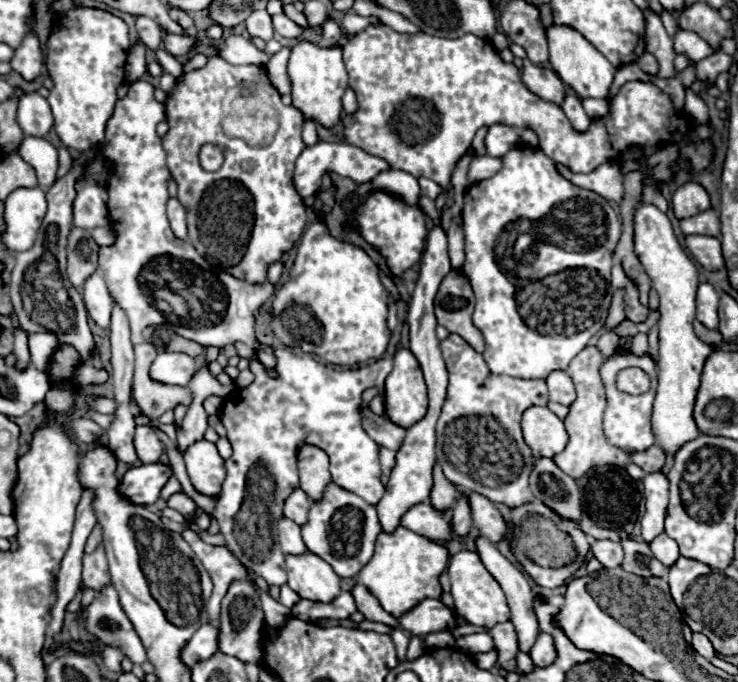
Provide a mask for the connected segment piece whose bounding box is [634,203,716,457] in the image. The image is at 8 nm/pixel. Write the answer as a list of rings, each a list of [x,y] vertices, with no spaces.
[[[640,203],[634,213],[634,251],[652,279],[660,295],[660,353],[658,353],[658,389],[652,411],[652,431],[664,455],[674,457],[682,445],[700,435],[694,421],[694,403],[700,387],[700,375],[706,359],[716,351],[714,345],[694,335],[694,299],[698,287],[698,271],[690,257],[682,251],[672,223],[656,205]]]

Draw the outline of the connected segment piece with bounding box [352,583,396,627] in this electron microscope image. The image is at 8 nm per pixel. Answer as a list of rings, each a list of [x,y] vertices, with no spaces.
[[[356,585],[352,589],[352,595],[354,595],[354,601],[356,601],[356,607],[358,611],[368,619],[368,621],[378,621],[378,623],[384,623],[384,625],[396,625],[396,617],[392,617],[390,613],[386,613],[382,609],[382,605],[376,601],[376,597],[372,597],[372,593],[368,593],[368,589],[364,589],[364,585]]]

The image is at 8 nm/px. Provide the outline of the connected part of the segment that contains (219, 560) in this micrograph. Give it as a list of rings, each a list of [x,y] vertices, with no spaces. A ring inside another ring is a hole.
[[[184,529],[184,531],[180,531],[180,535],[194,549],[196,557],[202,561],[204,569],[208,571],[208,575],[214,583],[214,591],[212,591],[212,597],[206,605],[206,611],[208,611],[210,619],[218,619],[220,617],[220,603],[222,603],[228,587],[232,585],[232,581],[248,581],[248,571],[234,557],[234,553],[228,547],[204,543],[194,529]]]

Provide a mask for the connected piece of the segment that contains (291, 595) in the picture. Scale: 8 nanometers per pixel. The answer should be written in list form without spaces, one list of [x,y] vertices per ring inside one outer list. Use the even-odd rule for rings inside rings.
[[[282,585],[282,587],[280,587],[280,603],[282,603],[284,607],[292,609],[298,601],[300,601],[300,597],[298,597],[296,591],[292,591],[288,585]]]

